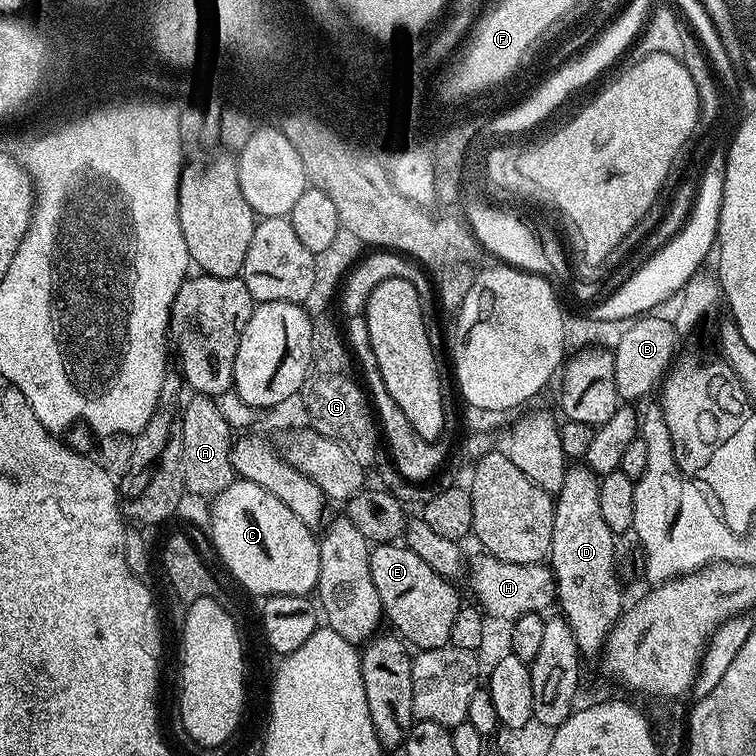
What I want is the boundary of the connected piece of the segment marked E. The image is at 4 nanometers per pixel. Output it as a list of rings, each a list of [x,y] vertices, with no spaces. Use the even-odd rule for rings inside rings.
[[[400,542],[378,544],[371,549],[370,578],[374,578],[374,587],[378,589],[378,598],[382,598],[384,620],[392,623],[397,628],[393,629],[413,649],[449,647],[450,630],[454,630],[454,618],[458,618],[458,610],[462,607],[462,600],[456,593],[456,584],[451,579],[439,576],[422,558]]]

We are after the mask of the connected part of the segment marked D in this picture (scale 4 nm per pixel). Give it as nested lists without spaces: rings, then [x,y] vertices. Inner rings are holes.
[[[572,466],[564,473],[562,490],[555,493],[554,530],[550,567],[556,579],[559,615],[574,630],[581,657],[599,657],[610,630],[620,618],[626,601],[616,577],[617,537],[602,518],[598,503],[600,477],[587,466]]]

